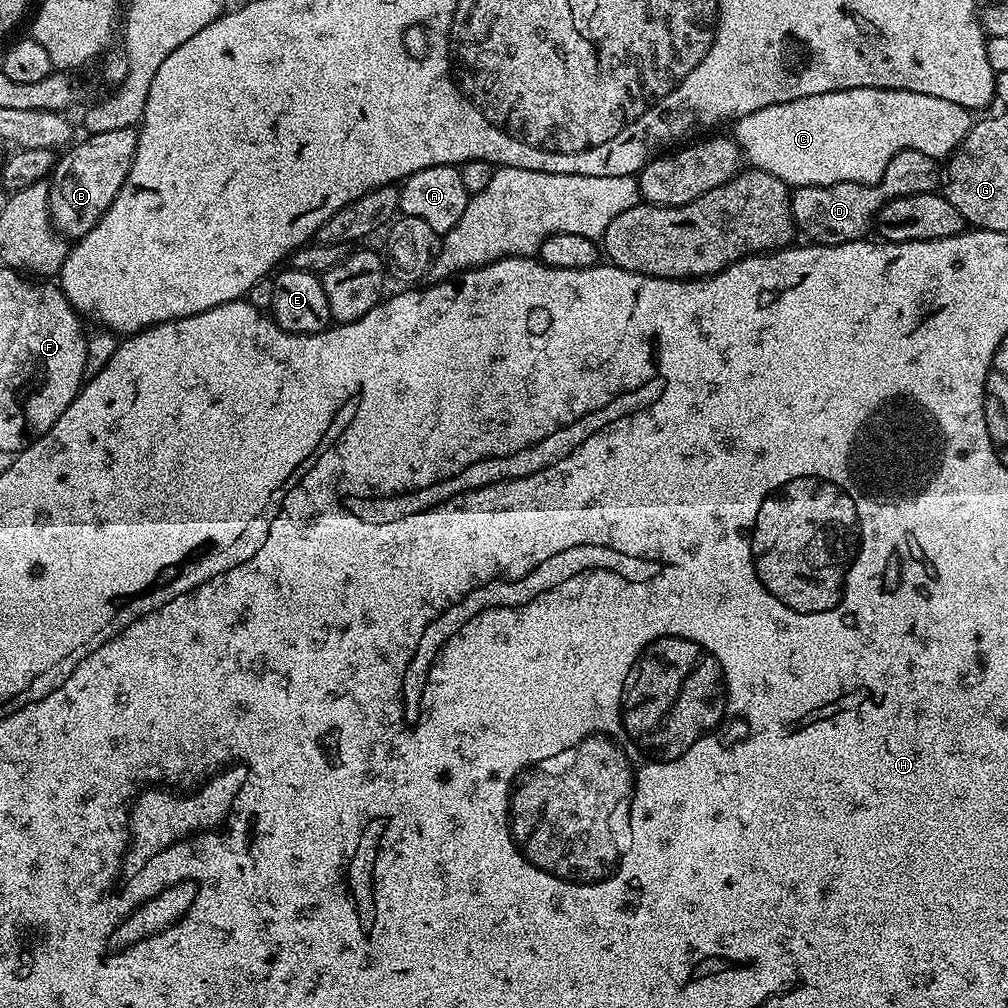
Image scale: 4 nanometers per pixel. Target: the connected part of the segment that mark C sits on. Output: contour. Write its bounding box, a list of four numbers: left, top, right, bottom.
[734,88,974,189]

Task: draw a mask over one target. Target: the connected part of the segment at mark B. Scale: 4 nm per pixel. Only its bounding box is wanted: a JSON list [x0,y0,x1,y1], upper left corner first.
[48,127,136,238]

